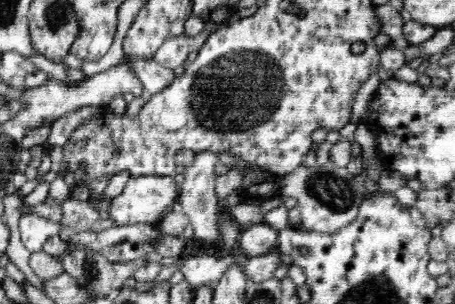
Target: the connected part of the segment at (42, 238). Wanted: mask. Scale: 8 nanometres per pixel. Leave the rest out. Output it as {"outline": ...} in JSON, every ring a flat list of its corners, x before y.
{"outline":[[33,211,22,213,18,222,21,233,21,241,25,245,25,249,34,253,40,251,44,247,44,243,54,234,59,234,61,225,40,217]]}

